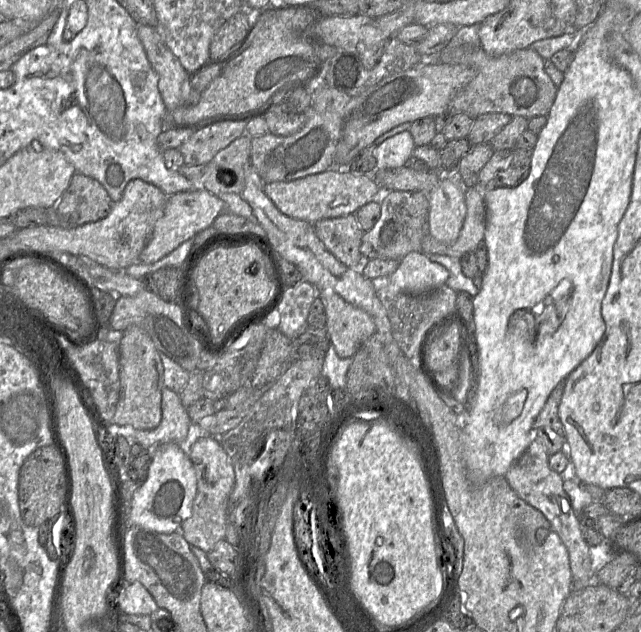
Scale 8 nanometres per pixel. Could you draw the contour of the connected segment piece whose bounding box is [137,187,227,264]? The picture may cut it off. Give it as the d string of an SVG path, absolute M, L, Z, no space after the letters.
M204 188L168 195L163 215L156 221L151 236L138 257L137 263L153 263L176 249L184 241L212 226L215 218L226 210L226 204Z

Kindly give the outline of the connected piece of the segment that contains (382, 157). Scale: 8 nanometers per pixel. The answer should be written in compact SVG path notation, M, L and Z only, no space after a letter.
M409 130L400 132L378 145L373 154L377 161L377 170L393 169L405 166L412 157L415 148Z

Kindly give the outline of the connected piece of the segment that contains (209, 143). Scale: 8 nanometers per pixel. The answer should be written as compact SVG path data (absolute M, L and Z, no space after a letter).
M251 117L221 120L199 130L178 148L187 165L207 165L213 157L238 137L245 134Z

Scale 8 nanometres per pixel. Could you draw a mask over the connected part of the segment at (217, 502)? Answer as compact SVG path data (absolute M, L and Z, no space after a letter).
M202 437L189 451L197 480L197 492L192 503L192 513L181 527L180 533L190 546L206 553L225 538L228 522L228 499L235 483L235 472L229 456L221 446L219 437Z

